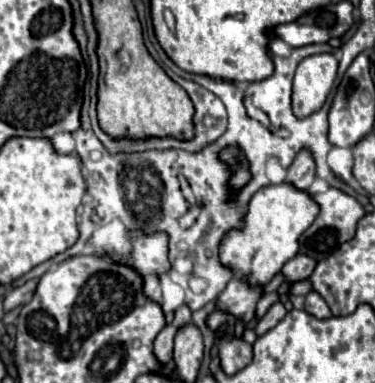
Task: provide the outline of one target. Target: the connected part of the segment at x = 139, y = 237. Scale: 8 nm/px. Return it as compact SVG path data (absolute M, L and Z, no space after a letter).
M127 231L127 239L131 243L129 253L103 253L113 263L125 263L127 267L133 267L145 287L145 295L153 299L155 303L163 303L161 299L161 285L159 277L161 273L167 273L171 269L169 263L169 237L165 233L145 233L145 231Z

